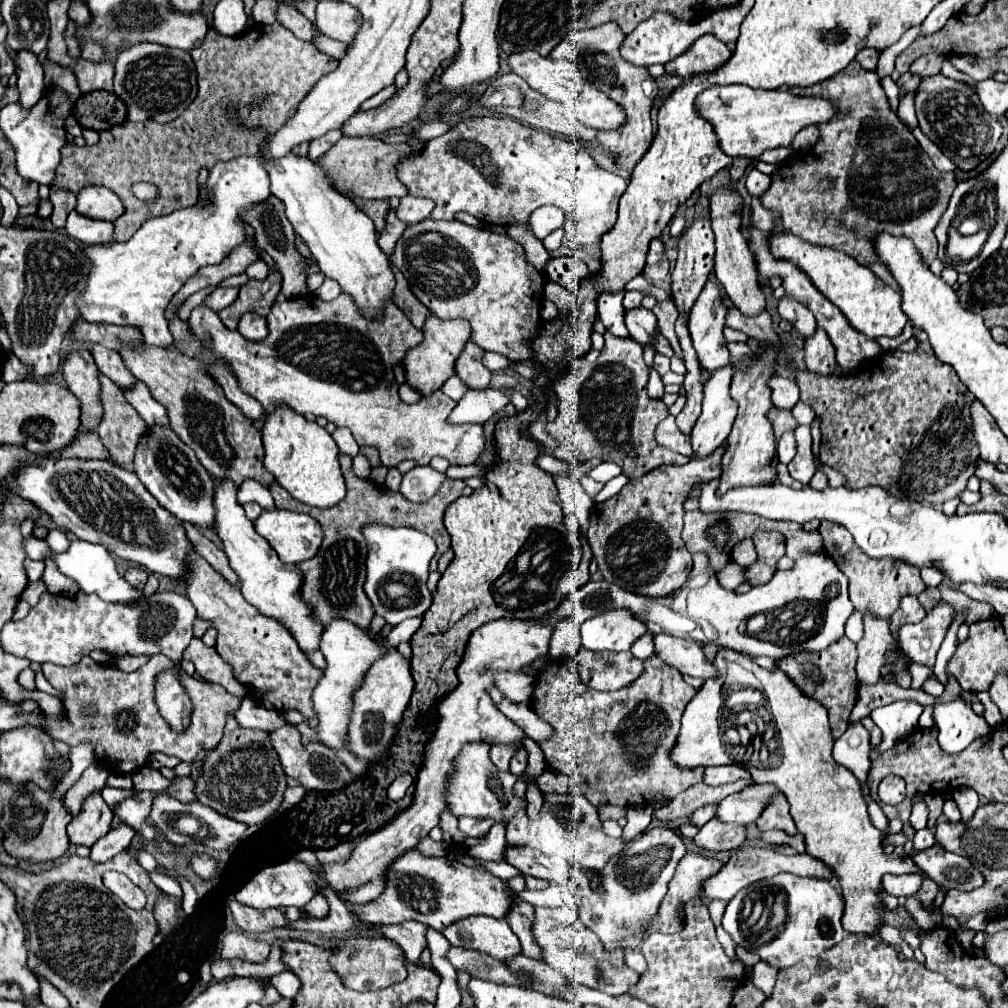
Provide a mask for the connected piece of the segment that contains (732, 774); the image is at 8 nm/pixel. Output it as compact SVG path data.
M710 766L704 772L704 782L710 786L722 786L722 784L730 784L736 782L740 778L750 778L750 772L746 772L742 766Z

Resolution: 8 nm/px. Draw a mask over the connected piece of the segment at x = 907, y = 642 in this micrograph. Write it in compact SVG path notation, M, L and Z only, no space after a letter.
M940 602L926 618L918 624L906 624L898 628L898 644L912 662L934 666L936 652L946 636L948 626L954 620L954 608Z

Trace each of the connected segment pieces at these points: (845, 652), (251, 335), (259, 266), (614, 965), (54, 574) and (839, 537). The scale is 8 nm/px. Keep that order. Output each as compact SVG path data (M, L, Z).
M844 636L822 652L802 652L802 654L794 654L790 658L778 660L778 668L786 672L794 680L794 684L800 686L804 694L808 694L810 698L816 698L818 702L822 702L822 706L826 706L830 716L830 730L834 738L842 736L844 730L848 728L848 716L858 698L858 690L856 690L858 682L854 674L856 656L858 656L856 644Z
M254 312L250 314L244 314L240 318L240 324L238 324L238 332L250 340L250 342L260 342L268 336L268 328L266 328L266 318L264 316L258 316Z
M258 260L254 262L248 270L246 270L248 278L254 278L254 280L264 280L268 276L268 264L264 260Z
M536 908L532 934L542 950L542 962L560 972L572 984L582 984L610 996L620 996L638 980L638 974L624 962L624 950L606 950L594 930L582 924L578 910L574 908Z
M46 560L46 570L42 574L42 582L46 584L48 592L52 592L52 594L68 594L70 596L70 594L78 592L78 586L74 584L74 580L62 576L58 572L56 564L50 562L50 560Z
M824 520L818 528L818 532L824 538L824 550L830 552L840 566L840 570L850 580L850 600L854 608L862 614L874 614L878 618L890 618L892 612L900 606L900 600L904 596L918 596L926 590L926 584L920 580L920 570L914 570L914 566L906 566L904 562L890 562L890 560L872 560L866 558L852 540L852 534L834 522Z

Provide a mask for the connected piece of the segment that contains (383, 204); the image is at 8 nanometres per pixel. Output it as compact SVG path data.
M356 200L356 206L358 206L360 210L364 210L364 212L374 220L378 232L384 228L384 224L386 224L386 212L388 212L388 208L390 208L386 200L370 200L370 202L360 202L360 200Z

